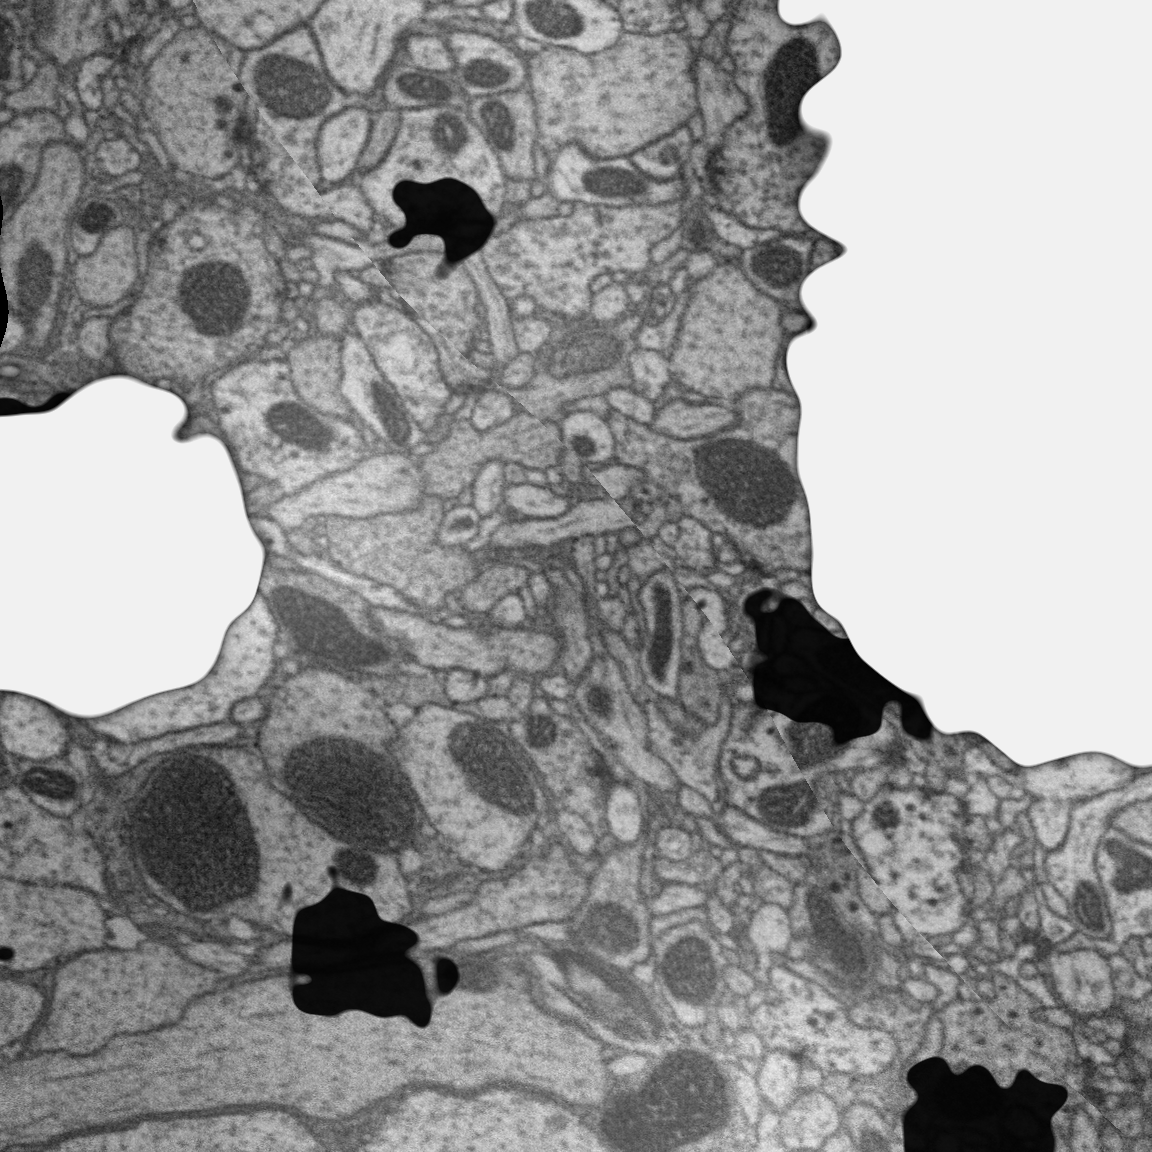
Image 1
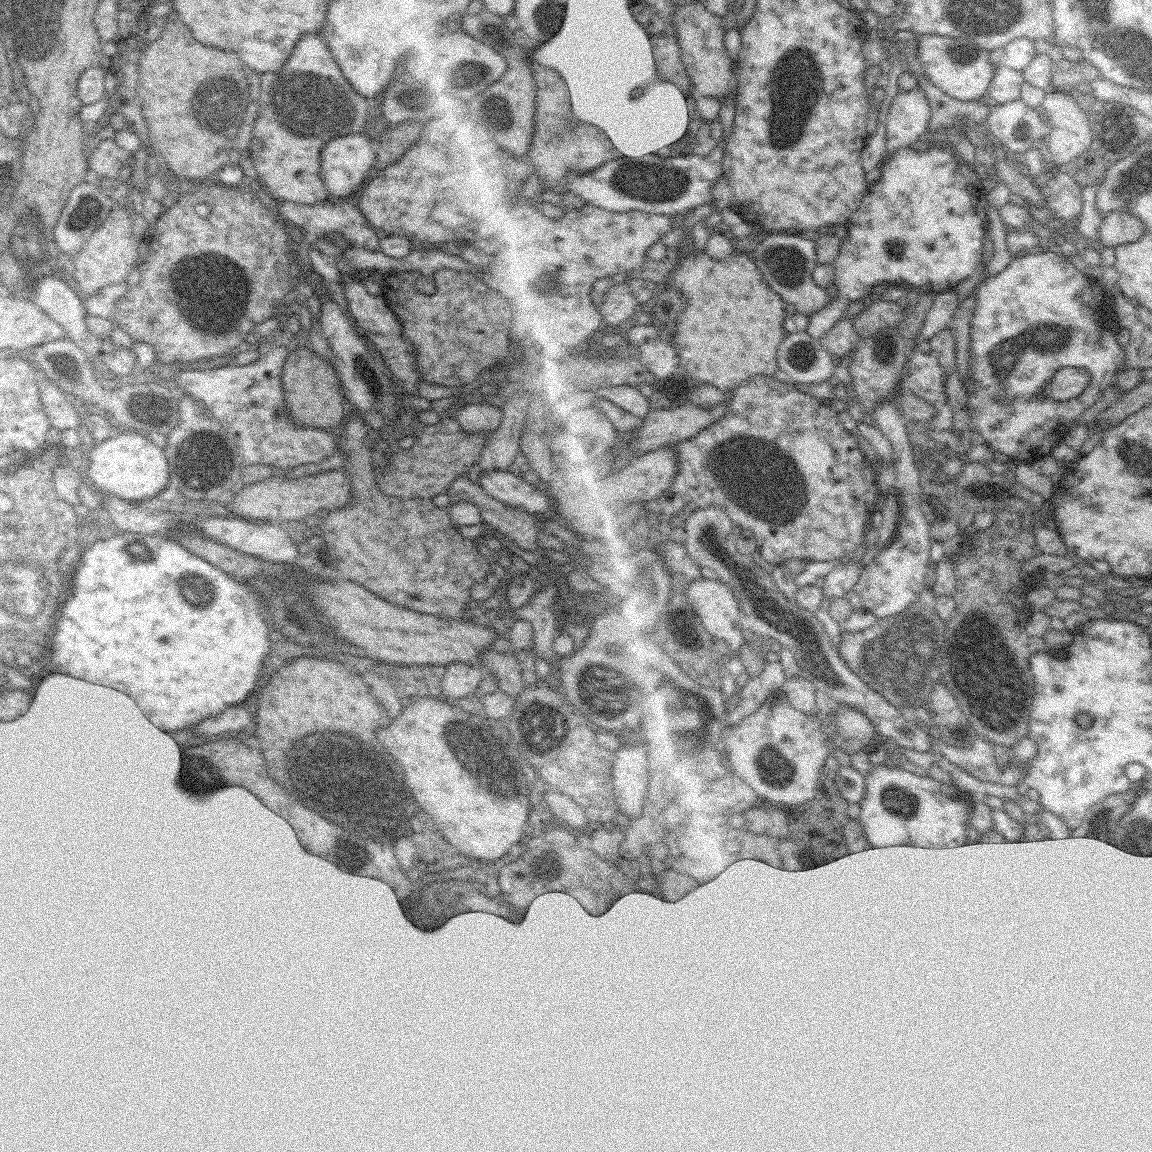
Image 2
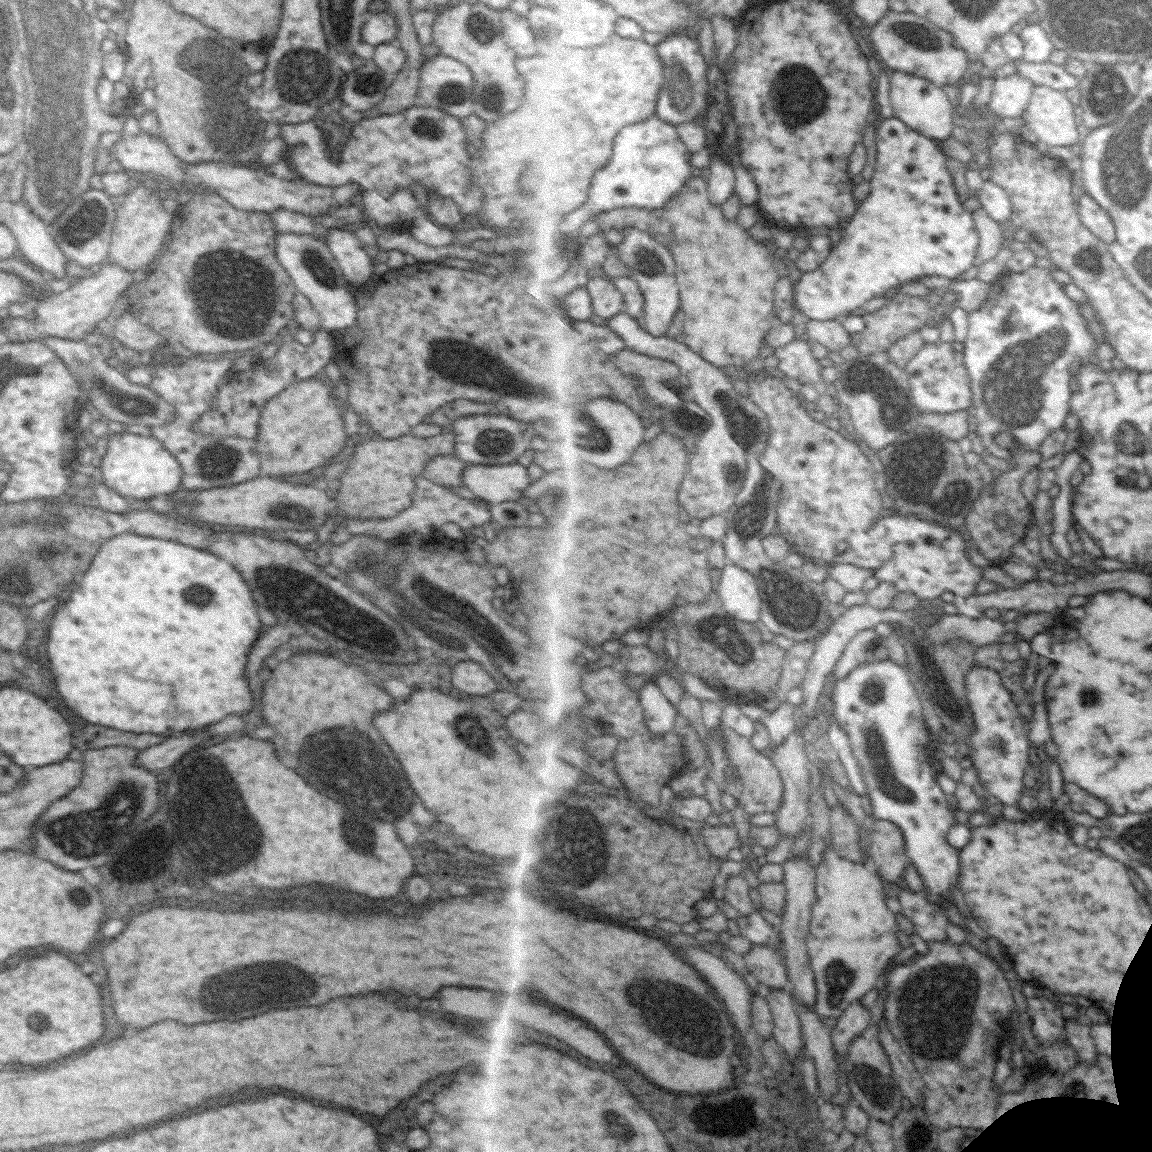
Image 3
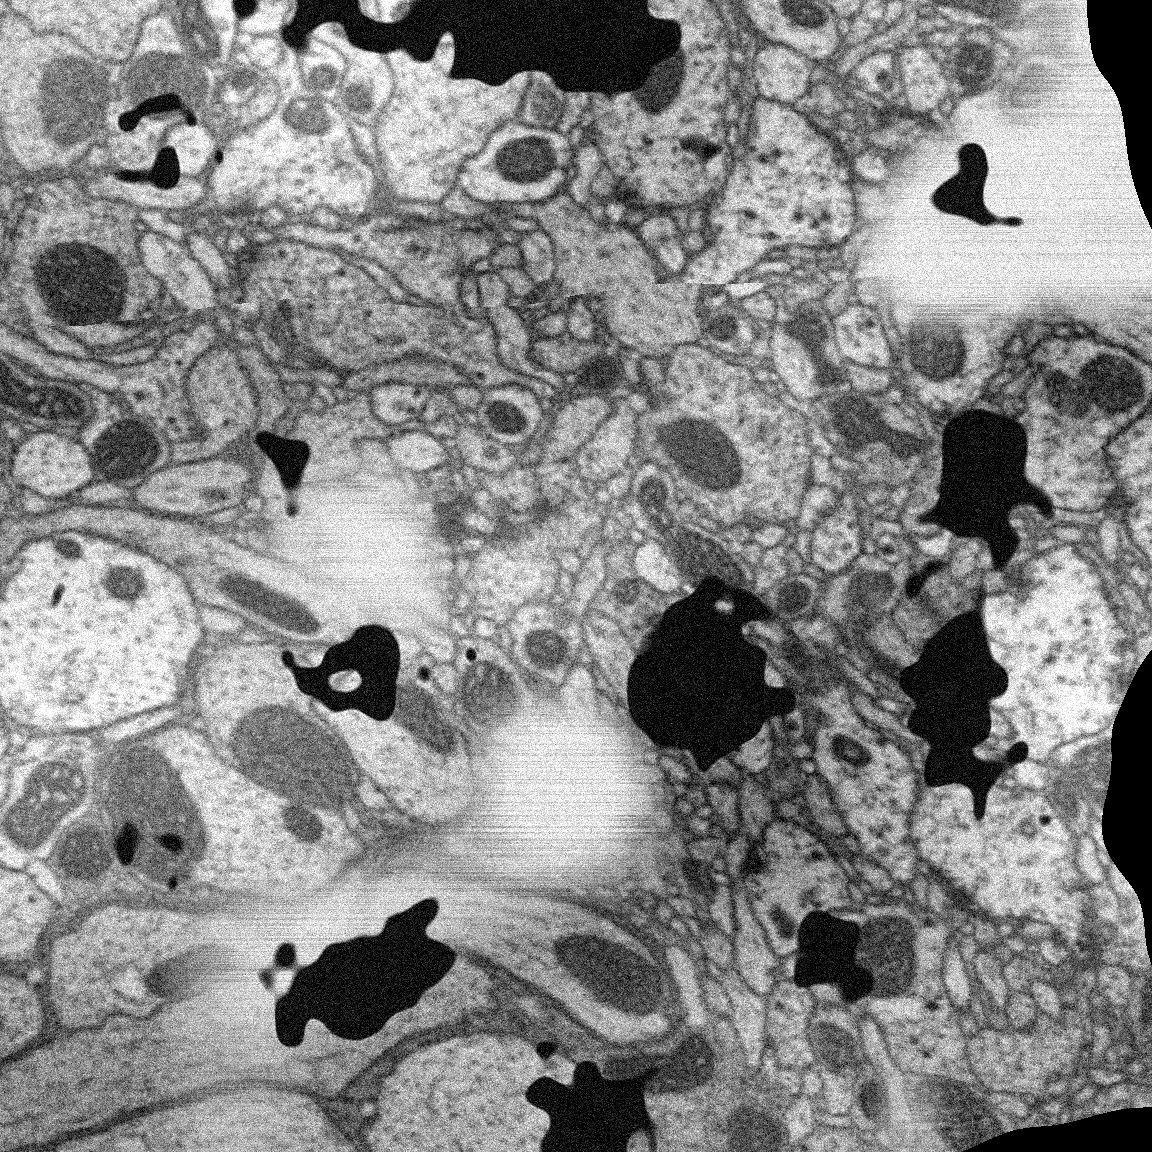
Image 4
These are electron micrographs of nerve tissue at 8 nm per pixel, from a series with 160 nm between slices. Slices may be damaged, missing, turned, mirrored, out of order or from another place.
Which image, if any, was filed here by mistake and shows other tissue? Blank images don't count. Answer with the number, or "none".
none

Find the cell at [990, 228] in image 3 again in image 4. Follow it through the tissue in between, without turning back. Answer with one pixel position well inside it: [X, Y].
[872, 205]

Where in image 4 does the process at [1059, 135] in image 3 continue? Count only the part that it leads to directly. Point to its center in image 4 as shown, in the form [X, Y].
[925, 87]

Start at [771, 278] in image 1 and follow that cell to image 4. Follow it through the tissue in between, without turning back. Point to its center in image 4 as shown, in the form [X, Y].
[659, 233]

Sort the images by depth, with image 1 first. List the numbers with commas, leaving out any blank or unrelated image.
1, 2, 4, 3

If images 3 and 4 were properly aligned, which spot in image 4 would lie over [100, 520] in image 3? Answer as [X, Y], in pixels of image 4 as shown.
[17, 517]

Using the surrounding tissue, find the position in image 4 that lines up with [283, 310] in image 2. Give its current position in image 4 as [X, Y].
[149, 301]

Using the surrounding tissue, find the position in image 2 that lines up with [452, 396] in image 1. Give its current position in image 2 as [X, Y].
[443, 393]

